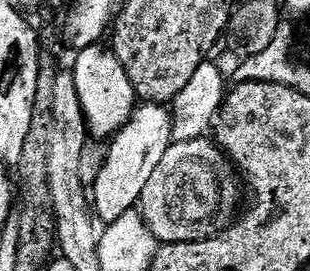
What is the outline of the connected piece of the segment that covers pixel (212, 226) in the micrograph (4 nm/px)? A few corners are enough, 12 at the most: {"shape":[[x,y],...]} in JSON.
{"shape":[[209,138],[169,145],[139,211],[161,244],[233,223],[242,177]]}

